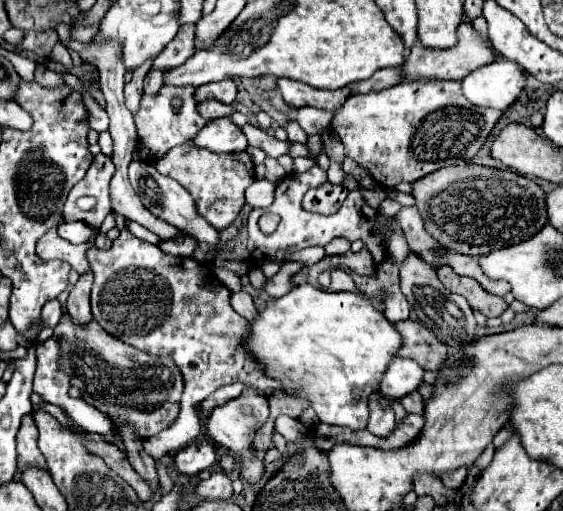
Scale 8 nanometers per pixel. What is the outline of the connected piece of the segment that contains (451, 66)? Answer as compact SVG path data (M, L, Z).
M462 22L458 28L458 44L446 50L436 50L436 48L424 48L420 42L416 42L410 48L410 56L404 64L404 80L462 80L466 74L472 70L490 64L494 60L492 50L488 44L474 32L470 22Z

